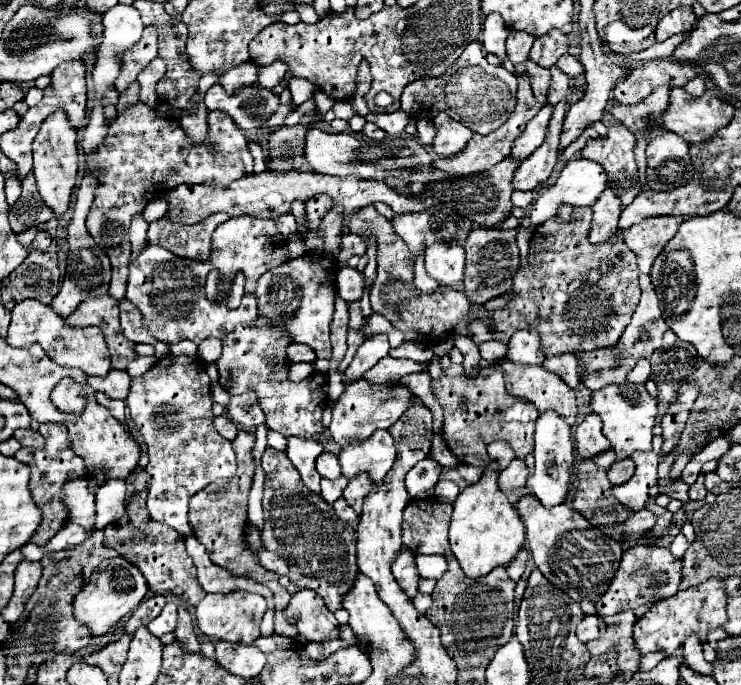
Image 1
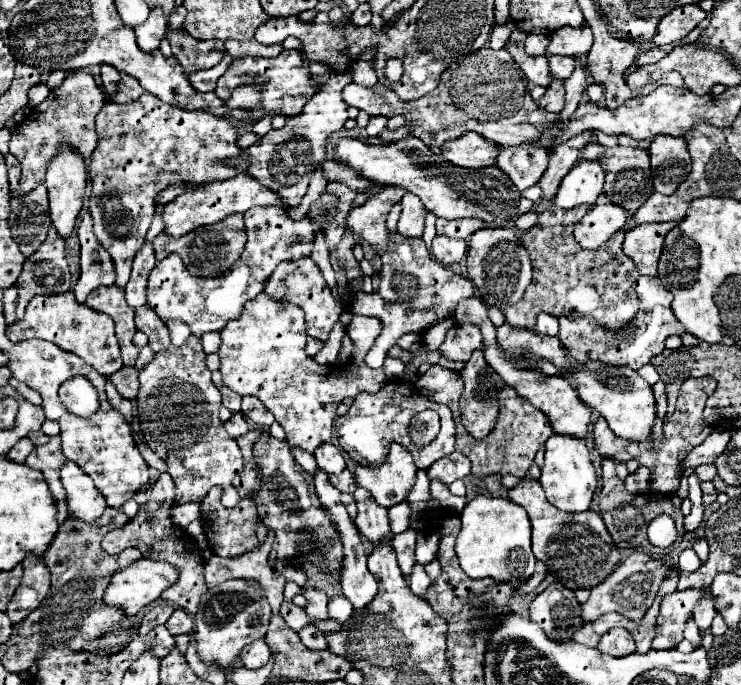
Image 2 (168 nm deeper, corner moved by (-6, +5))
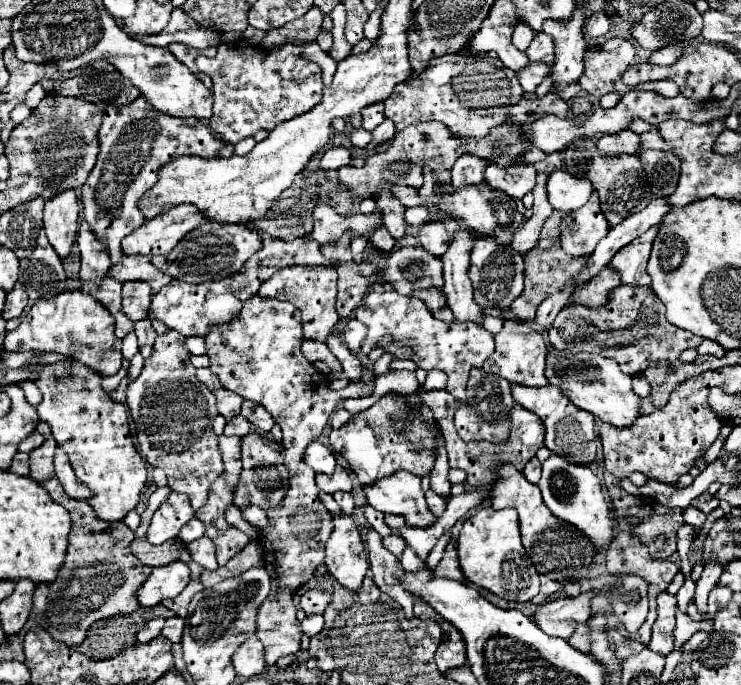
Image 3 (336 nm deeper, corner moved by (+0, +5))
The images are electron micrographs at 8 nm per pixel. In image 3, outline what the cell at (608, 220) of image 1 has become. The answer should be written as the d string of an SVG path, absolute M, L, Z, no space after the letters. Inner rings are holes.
M594 191L584 207L580 207L564 219L560 227L562 249L574 257L590 255L606 233L608 221L600 209L598 193Z

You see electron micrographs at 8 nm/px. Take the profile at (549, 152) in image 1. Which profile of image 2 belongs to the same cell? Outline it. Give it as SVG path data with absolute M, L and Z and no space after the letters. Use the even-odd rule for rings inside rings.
M578 57L578 59L576 59L576 69L574 69L574 73L572 73L568 79L564 79L566 107L564 107L564 111L560 113L560 123L568 121L568 117L576 111L576 107L578 107L578 103L580 103L582 93L586 91L586 87L588 87L588 81L586 81L586 65L584 65L584 61Z

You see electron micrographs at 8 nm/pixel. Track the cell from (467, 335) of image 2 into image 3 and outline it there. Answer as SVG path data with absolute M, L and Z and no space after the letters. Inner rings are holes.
M374 283L362 305L354 311L354 317L368 327L368 335L362 343L362 353L368 355L374 347L384 347L398 359L412 359L420 369L442 369L448 375L450 393L456 399L466 397L466 381L472 367L482 367L482 363L494 351L494 337L478 323L454 321L444 323L432 317L428 307L414 297L400 295L390 283Z

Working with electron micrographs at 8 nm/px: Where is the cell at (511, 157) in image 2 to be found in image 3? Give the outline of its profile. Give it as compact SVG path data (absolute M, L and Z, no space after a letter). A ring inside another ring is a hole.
M520 163L510 165L506 169L500 169L498 165L488 165L484 173L486 183L492 185L492 189L500 189L508 193L514 199L522 199L528 191L534 189L536 183L536 169L532 163Z

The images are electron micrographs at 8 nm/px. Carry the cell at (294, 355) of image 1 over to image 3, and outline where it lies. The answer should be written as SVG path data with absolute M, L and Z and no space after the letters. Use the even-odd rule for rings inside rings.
M304 339L302 341L302 353L304 353L304 357L310 363L314 363L314 361L325 362L332 370L332 376L335 378L343 373L340 362L330 353L326 343L322 343L322 341L308 341L308 339Z

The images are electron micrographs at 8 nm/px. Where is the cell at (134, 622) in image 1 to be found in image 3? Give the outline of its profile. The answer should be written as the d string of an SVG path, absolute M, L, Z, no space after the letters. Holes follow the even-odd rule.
M156 617L156 619L148 621L148 623L138 631L136 639L138 639L140 643L148 643L150 639L154 639L154 637L158 637L158 635L160 635L162 625L164 625L164 619L162 619L162 617Z

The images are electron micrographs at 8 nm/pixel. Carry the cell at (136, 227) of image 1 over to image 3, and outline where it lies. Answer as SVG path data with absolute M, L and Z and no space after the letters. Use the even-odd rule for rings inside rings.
M126 281L122 287L122 307L132 321L148 317L150 307L150 285L146 281Z

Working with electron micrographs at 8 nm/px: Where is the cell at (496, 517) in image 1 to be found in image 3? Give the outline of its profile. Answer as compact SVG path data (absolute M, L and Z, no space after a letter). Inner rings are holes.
M480 507L468 517L458 535L460 569L466 579L478 587L484 587L508 601L530 601L538 589L538 571L526 557L526 549L520 541L520 521L516 509L492 509Z

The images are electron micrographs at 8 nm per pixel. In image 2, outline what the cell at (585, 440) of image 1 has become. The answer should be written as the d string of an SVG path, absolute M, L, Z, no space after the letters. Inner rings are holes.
M700 377L700 379L688 379L682 383L680 387L680 395L678 395L678 403L676 403L676 411L664 421L664 441L662 445L654 451L652 445L652 437L648 437L648 441L624 441L620 437L616 437L610 429L608 423L600 417L594 425L594 443L596 449L602 457L608 459L616 459L616 461L630 461L630 459L638 459L644 467L650 469L652 473L652 491L654 493L676 493L680 487L680 471L682 471L682 461L688 457L688 453L700 445L714 429L704 421L702 411L704 411L704 403L706 399L714 393L716 389L716 381L712 377Z

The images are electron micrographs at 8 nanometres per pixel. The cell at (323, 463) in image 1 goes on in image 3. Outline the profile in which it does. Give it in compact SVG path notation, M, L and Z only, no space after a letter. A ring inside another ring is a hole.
M314 441L314 443L310 445L310 449L306 449L304 461L306 461L316 473L326 473L326 475L330 475L330 473L334 473L334 469L336 469L336 459L334 459L332 451L330 451L326 445L318 443L318 441Z

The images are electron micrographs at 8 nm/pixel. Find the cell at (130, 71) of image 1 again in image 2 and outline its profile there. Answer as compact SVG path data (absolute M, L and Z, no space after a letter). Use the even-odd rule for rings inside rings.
M152 9L150 17L142 25L136 25L136 29L134 29L138 47L146 53L152 53L154 49L158 49L160 39L166 33L166 25L168 25L168 21L166 21L162 9Z

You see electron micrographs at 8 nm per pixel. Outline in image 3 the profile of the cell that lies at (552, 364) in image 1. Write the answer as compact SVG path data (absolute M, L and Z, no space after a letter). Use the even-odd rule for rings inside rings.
M506 319L502 331L496 333L494 339L496 339L496 349L494 349L494 353L486 359L486 363L484 363L482 369L486 369L488 373L496 373L496 375L508 379L510 383L520 383L520 385L528 385L528 387L548 385L548 379L546 379L546 375L544 375L544 371L546 371L546 353L548 353L548 347L546 347L546 343L544 343L544 337L542 337L538 331L524 333L520 321Z

